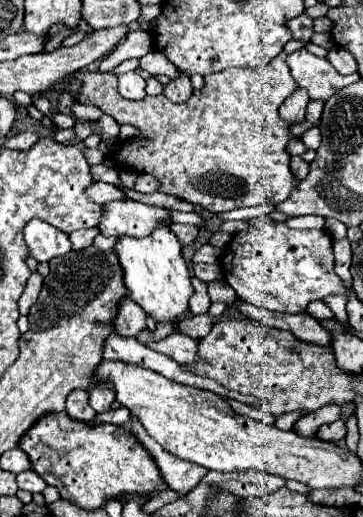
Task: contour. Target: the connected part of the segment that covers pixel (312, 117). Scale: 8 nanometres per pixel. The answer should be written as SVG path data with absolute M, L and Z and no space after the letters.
M315 99L315 101L309 101L309 105L307 105L307 115L305 115L305 119L309 121L309 123L319 123L319 119L321 119L321 109L323 109L323 99Z

